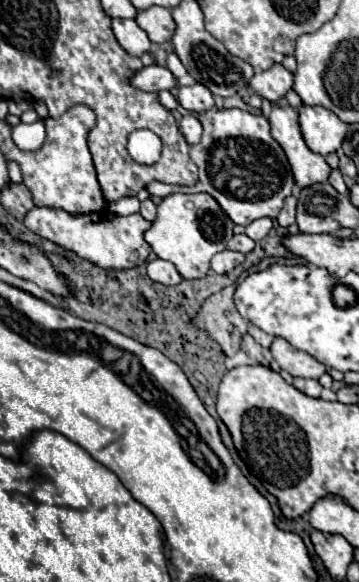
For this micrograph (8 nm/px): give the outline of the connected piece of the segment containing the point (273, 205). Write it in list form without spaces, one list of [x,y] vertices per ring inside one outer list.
[[[208,109],[198,115],[204,133],[200,143],[190,145],[190,159],[198,165],[200,179],[194,187],[178,187],[164,183],[148,183],[148,191],[154,197],[166,197],[170,193],[210,193],[224,213],[236,225],[250,225],[260,217],[276,219],[284,199],[292,193],[296,181],[290,163],[274,137],[270,135],[270,123],[264,115],[252,115],[240,109]]]

